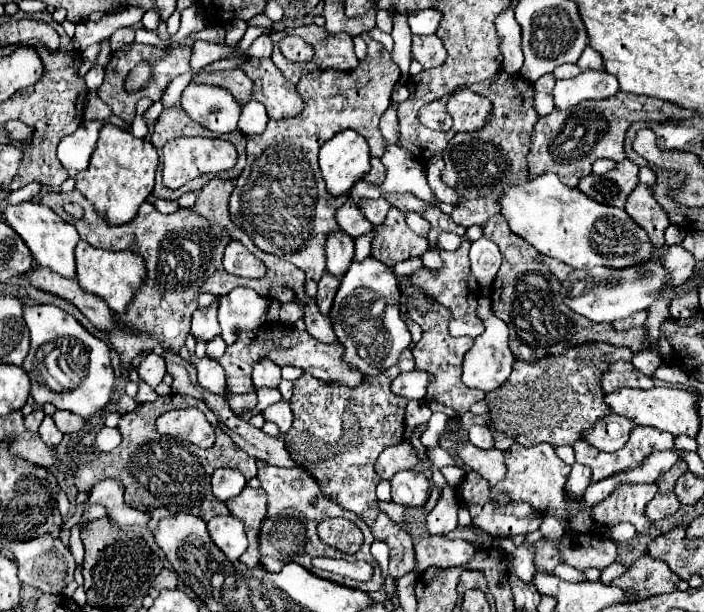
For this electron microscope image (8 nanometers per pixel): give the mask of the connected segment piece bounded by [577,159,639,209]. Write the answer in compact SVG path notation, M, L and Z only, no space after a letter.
M629 159L621 161L613 171L601 175L587 175L579 181L577 189L581 193L585 193L589 199L599 201L603 205L611 205L611 207L625 207L627 195L637 187L639 179L637 179L639 167L635 163L631 163Z

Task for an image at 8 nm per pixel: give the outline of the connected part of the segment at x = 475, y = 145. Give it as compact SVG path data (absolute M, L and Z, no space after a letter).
M501 71L493 79L475 83L469 89L491 99L495 113L487 127L477 133L457 133L443 151L445 167L441 171L441 181L459 191L461 203L454 207L451 217L463 227L485 225L487 219L499 211L495 199L501 195L503 187L519 185L529 179L525 155L529 151L533 125L539 119L533 107L533 87L521 77Z

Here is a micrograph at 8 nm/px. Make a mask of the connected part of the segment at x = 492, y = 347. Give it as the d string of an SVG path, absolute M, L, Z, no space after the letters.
M479 297L479 309L477 309L485 331L475 339L475 345L467 351L465 361L463 361L463 383L471 389L481 389L481 391L495 391L499 385L503 385L511 373L511 365L515 361L509 343L507 343L507 325L491 313L491 299L489 297Z

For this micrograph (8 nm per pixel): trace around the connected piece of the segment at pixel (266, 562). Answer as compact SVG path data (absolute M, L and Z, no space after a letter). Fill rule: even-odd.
M265 465L259 469L257 473L257 479L261 481L261 489L267 493L267 515L263 517L261 521L261 531L259 531L259 561L261 561L261 567L267 569L267 571L281 571L283 565L295 561L299 565L303 565L307 571L311 571L313 575L317 577L323 577L323 579L329 579L333 583L339 583L339 585L345 585L345 587L351 587L351 589L359 589L359 591L365 591L365 593L371 593L371 591L379 591L383 587L383 579L381 579L381 567L379 563L375 561L375 557L371 555L369 547L373 543L373 535L369 531L369 527L351 511L339 507L339 503L327 499L319 485L315 483L313 477L309 477L303 469L299 467L293 467L293 469L283 469L283 467L273 467L273 465ZM329 517L345 517L349 521L353 521L365 541L361 545L361 549L355 553L355 555L347 555L347 553L341 553L339 559L347 559L347 561L367 561L373 565L375 573L373 573L373 579L367 581L367 583L359 583L359 581L353 581L353 579L345 579L341 575L333 575L333 573L327 573L327 571L319 571L315 567L311 567L311 559L313 557L333 557L333 549L313 549L313 545L317 545L317 535L309 535L309 525L317 525L319 521L323 519L329 519Z

